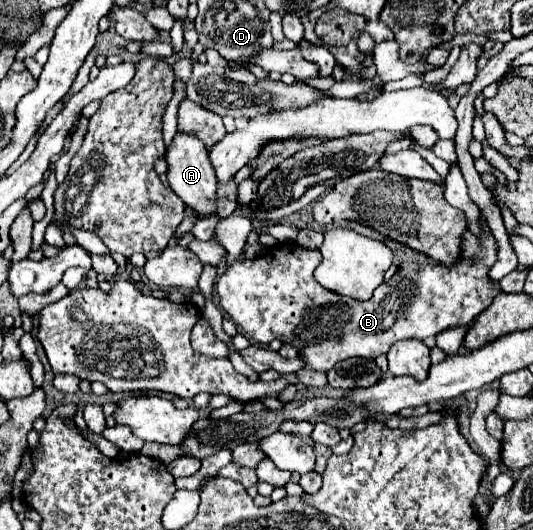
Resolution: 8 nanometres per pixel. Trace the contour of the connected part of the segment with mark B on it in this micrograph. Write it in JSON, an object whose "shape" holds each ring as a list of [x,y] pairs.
{"shape":[[[480,215],[478,221],[482,227],[482,233],[474,235],[470,229],[464,231],[460,259],[454,265],[404,263],[402,267],[398,267],[398,271],[392,275],[390,281],[382,283],[374,291],[374,295],[368,301],[352,301],[352,297],[340,297],[338,293],[332,293],[316,285],[316,279],[312,277],[312,273],[322,260],[320,251],[304,249],[296,241],[286,241],[286,243],[278,243],[274,247],[264,249],[254,259],[232,263],[226,269],[226,273],[218,277],[218,283],[216,283],[216,291],[222,299],[220,305],[224,313],[242,327],[244,335],[254,339],[256,343],[266,345],[272,339],[280,339],[282,343],[296,347],[300,357],[304,357],[306,369],[326,373],[338,361],[344,361],[348,357],[376,359],[378,355],[388,353],[388,349],[396,341],[402,341],[402,339],[424,341],[426,337],[436,337],[438,333],[446,329],[470,325],[492,303],[492,299],[502,291],[500,283],[492,281],[488,275],[492,265],[498,259],[496,239],[492,231],[488,229],[486,217]]]}

